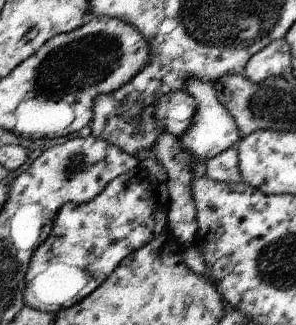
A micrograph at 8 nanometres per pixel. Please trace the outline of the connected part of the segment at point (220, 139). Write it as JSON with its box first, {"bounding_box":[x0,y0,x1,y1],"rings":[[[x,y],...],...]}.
{"bounding_box":[180,77,244,170],"rings":[[[188,77],[188,85],[184,85],[184,89],[196,99],[199,108],[196,111],[195,120],[192,121],[192,129],[188,129],[188,133],[180,136],[180,145],[184,151],[188,151],[192,155],[192,165],[201,170],[204,168],[203,164],[210,161],[212,157],[220,155],[226,149],[237,147],[244,135],[240,133],[235,118],[232,117],[231,113],[228,113],[228,109],[219,100],[213,84],[204,83],[198,77]]]}

